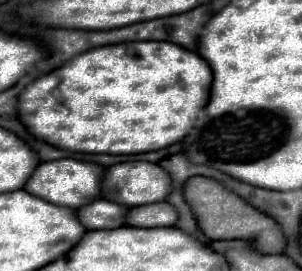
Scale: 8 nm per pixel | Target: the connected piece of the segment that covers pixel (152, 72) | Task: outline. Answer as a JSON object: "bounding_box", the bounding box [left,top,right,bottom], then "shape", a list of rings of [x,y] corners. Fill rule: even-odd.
{"bounding_box":[16,41,212,155],"shape":[[[158,41],[114,43],[88,49],[62,63],[58,69],[34,79],[18,95],[16,115],[36,139],[42,139],[52,147],[72,153],[134,155],[180,141],[208,103],[210,85],[212,71],[194,51]]]}

